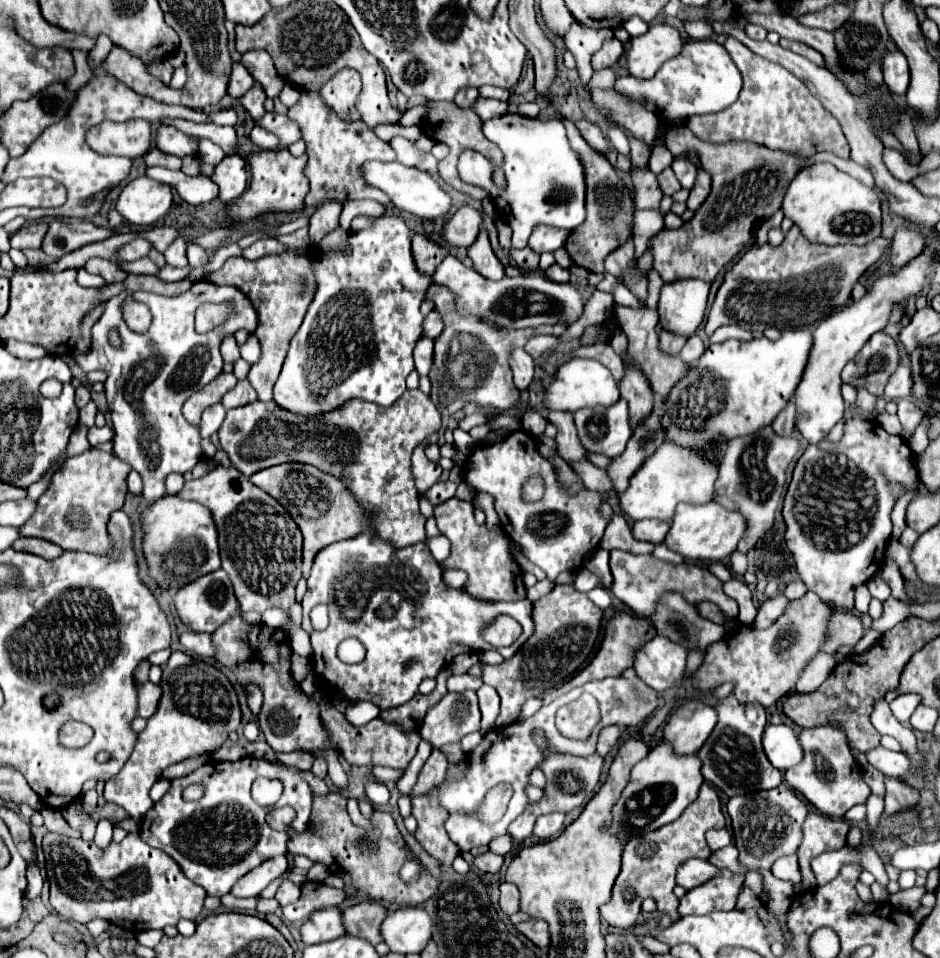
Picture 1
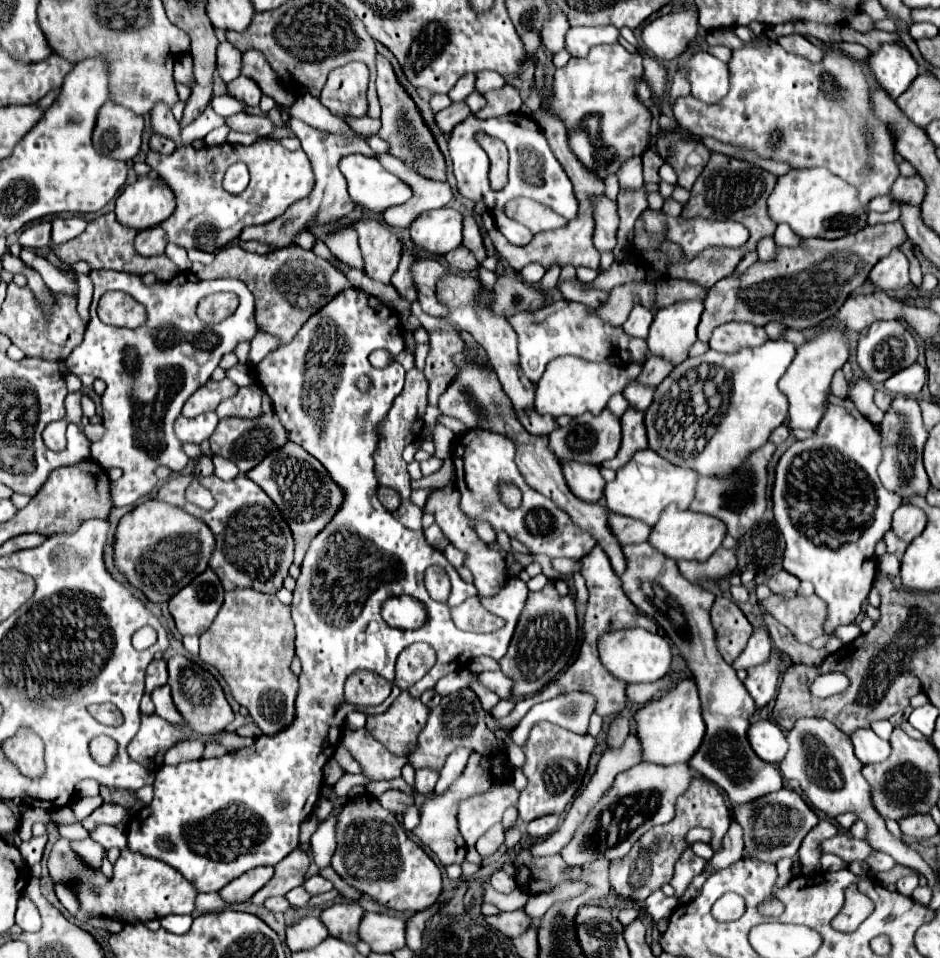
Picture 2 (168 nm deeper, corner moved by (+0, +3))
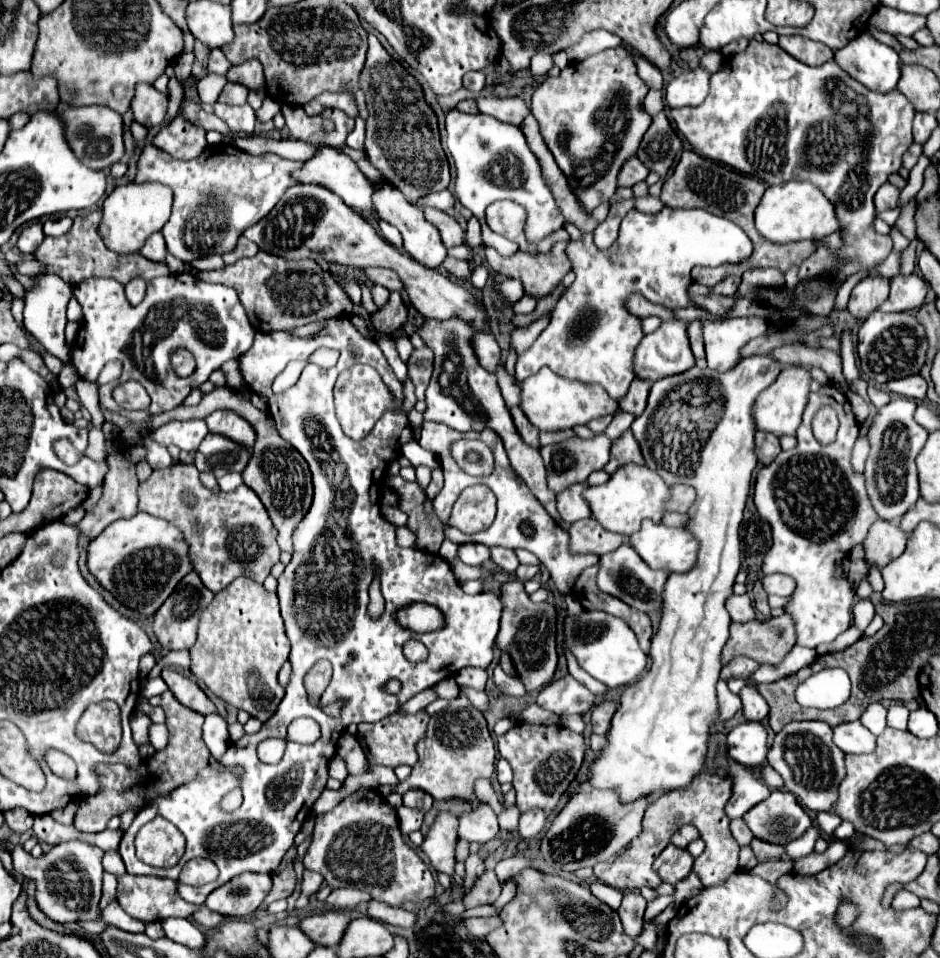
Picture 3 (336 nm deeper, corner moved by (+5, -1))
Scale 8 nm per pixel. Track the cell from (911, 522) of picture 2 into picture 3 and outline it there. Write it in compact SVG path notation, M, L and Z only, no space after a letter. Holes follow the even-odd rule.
M878 520L872 524L868 538L864 540L866 546L866 560L884 568L890 560L898 558L908 542L908 534L894 522Z

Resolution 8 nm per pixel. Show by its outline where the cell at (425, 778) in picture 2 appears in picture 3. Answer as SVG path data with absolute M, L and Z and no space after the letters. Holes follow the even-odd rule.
M412 788L404 794L404 806L410 806L410 808L422 808L422 810L428 810L432 806L432 796L424 790L418 790L418 788Z

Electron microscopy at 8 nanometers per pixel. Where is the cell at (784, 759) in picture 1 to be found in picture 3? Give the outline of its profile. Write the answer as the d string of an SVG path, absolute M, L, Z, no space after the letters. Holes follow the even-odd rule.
M760 722L738 724L726 738L728 756L746 768L758 768L766 762L770 744L768 732Z

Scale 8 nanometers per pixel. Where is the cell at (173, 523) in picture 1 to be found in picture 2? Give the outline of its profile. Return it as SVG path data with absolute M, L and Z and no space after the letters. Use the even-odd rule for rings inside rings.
M143 500L119 520L113 542L113 560L117 570L129 584L141 590L147 600L167 602L207 568L215 546L213 542L211 530L199 518L165 502Z

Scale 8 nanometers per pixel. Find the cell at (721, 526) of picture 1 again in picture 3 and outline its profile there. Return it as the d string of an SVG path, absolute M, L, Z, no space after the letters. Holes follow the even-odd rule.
M644 520L642 528L630 536L630 544L648 566L668 572L692 570L700 548L694 534L682 526L670 528L650 520Z

